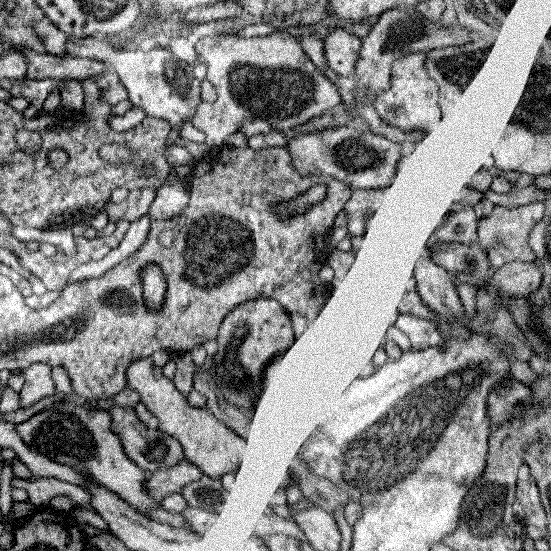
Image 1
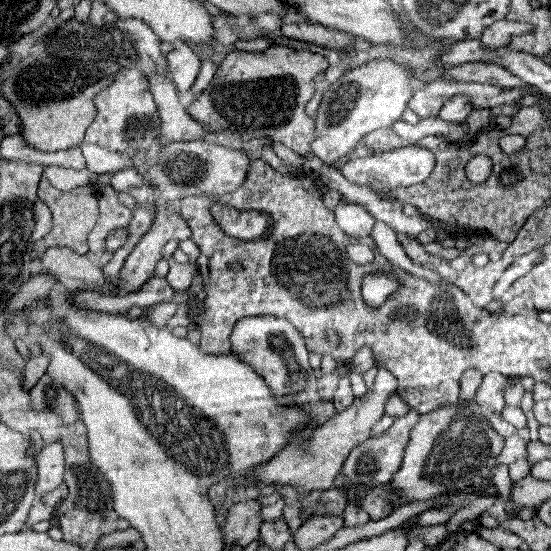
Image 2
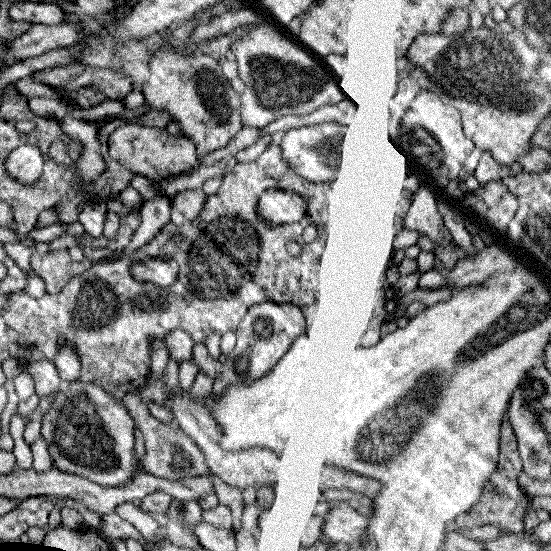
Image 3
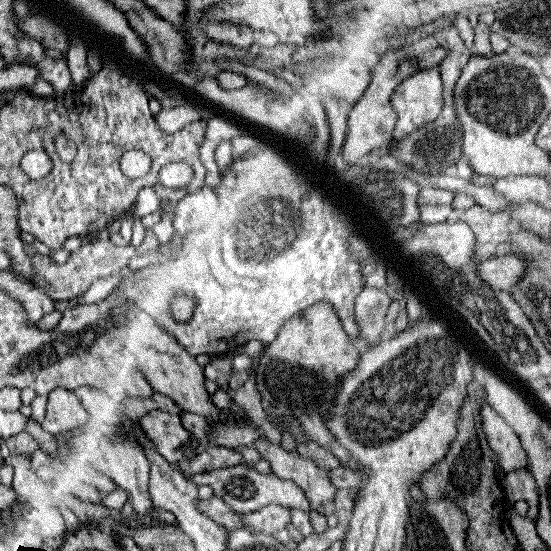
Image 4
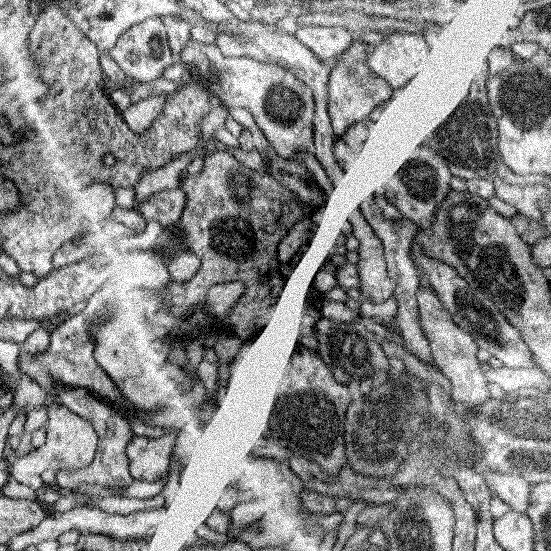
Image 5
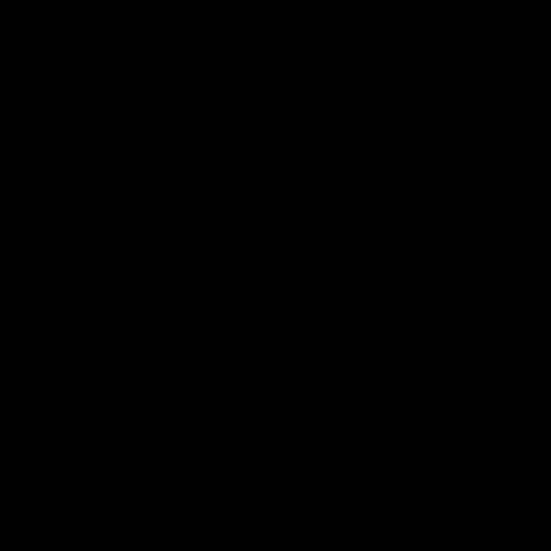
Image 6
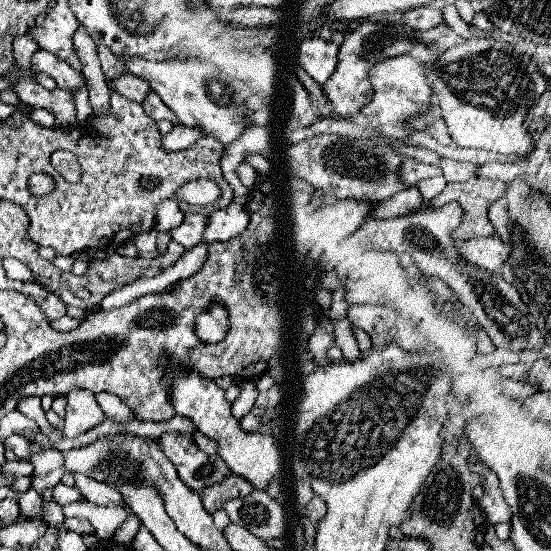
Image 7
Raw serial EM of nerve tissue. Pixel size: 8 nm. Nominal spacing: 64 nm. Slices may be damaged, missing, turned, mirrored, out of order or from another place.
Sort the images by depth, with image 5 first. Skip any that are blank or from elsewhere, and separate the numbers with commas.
5, 4, 7, 1, 2, 3

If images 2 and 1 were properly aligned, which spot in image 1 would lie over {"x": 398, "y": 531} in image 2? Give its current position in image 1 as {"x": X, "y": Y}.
{"x": 126, "y": 514}

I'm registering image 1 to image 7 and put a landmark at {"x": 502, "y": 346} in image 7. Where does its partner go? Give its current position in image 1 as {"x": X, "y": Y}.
{"x": 541, "y": 366}

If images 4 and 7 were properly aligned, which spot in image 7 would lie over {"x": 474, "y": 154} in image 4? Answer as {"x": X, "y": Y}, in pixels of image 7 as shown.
{"x": 465, "y": 135}

